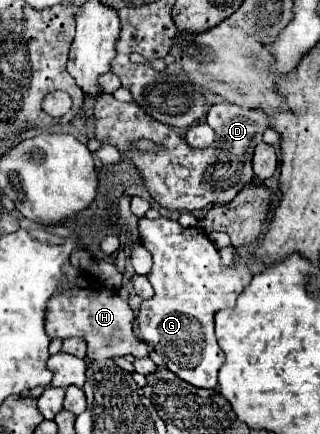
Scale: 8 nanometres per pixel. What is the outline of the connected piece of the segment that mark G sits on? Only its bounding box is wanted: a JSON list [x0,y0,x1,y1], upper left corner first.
[138,219,252,389]

